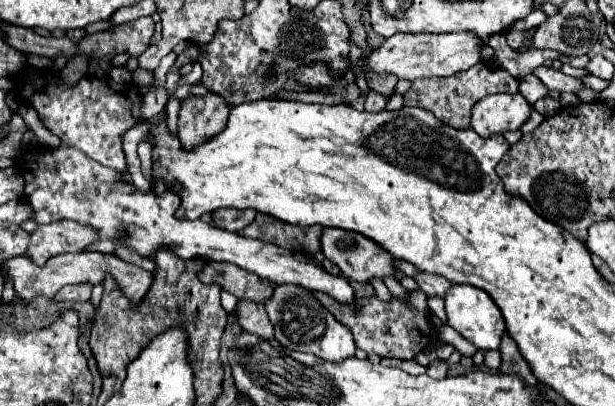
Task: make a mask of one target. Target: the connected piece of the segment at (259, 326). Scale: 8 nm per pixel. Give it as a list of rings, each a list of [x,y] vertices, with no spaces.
[[[239,300],[235,312],[237,312],[237,320],[245,332],[255,334],[255,336],[265,338],[265,340],[273,338],[273,324],[269,322],[263,304]]]

